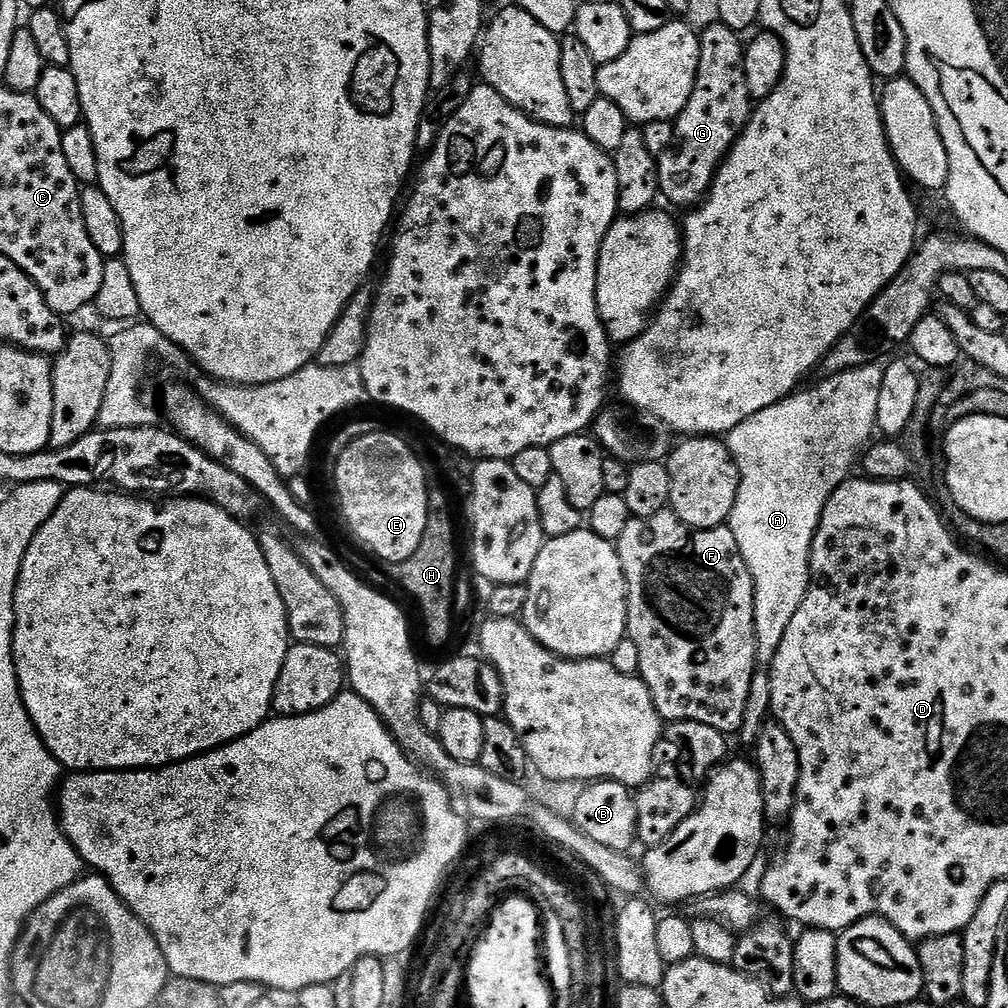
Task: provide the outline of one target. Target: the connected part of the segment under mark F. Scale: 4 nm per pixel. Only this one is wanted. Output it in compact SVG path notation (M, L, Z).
M670 510L659 512L657 516L642 518L637 516L622 530L622 538L615 541L616 553L622 562L622 570L628 587L628 630L627 639L638 646L638 662L641 680L650 690L654 706L664 722L702 722L702 726L714 726L714 730L725 734L739 733L746 711L746 700L750 695L750 682L758 667L756 658L756 635L754 634L754 582L734 534L726 526L696 530L685 524Z

